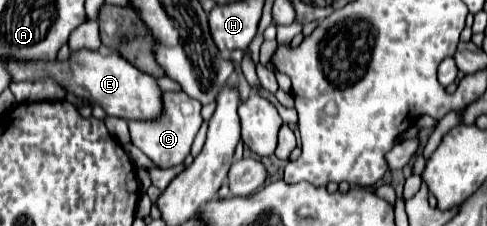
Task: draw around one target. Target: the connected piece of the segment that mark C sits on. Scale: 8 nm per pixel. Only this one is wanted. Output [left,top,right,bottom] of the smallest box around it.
[128,91,202,167]

